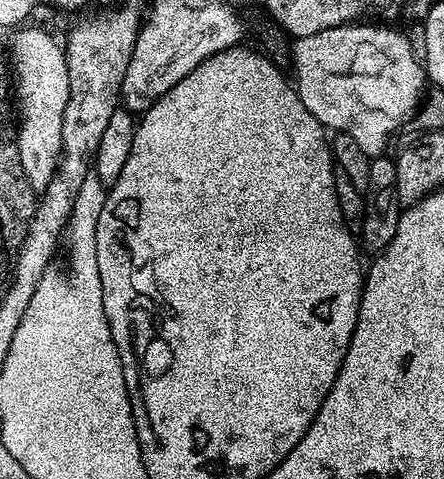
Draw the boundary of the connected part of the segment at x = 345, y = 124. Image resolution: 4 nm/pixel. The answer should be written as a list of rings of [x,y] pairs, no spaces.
[[[351,23],[348,25],[337,25],[336,27],[328,27],[328,31],[316,31],[316,35],[304,35],[297,38],[294,44],[294,77],[292,73],[292,81],[298,91],[298,97],[304,103],[304,107],[308,107],[308,111],[312,111],[312,115],[316,115],[316,119],[321,125],[325,125],[327,130],[334,133],[347,133],[352,135],[352,139],[356,139],[356,143],[360,147],[360,151],[364,151],[364,155],[368,155],[371,159],[381,157],[387,152],[386,144],[390,141],[390,136],[397,131],[398,128],[405,126],[409,122],[413,112],[418,108],[424,97],[424,88],[428,78],[424,72],[424,66],[420,60],[419,54],[414,53],[414,45],[402,33],[397,33],[394,29],[385,29],[382,25],[362,25],[366,23]]]

